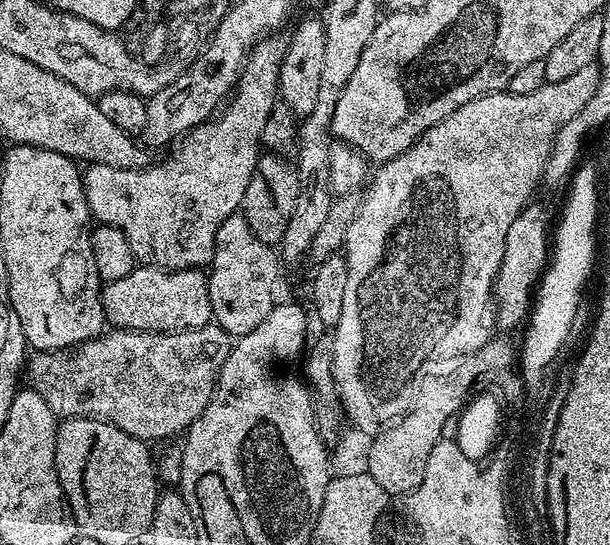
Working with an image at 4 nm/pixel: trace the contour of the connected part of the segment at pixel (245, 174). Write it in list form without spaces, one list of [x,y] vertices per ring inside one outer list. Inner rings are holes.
[[[265,37],[248,52],[248,58],[244,60],[244,68],[240,70],[240,79],[236,83],[236,89],[227,100],[226,106],[215,117],[207,119],[205,123],[199,123],[195,129],[183,136],[171,148],[171,151],[173,151],[169,159],[164,159],[161,163],[153,162],[149,166],[139,167],[138,169],[114,169],[110,165],[102,165],[101,163],[89,163],[83,168],[84,192],[86,193],[88,207],[92,210],[93,220],[97,224],[106,227],[122,229],[122,233],[126,233],[126,241],[130,241],[130,249],[134,253],[137,264],[150,267],[163,267],[166,271],[204,269],[211,264],[212,258],[214,257],[214,245],[216,244],[218,225],[222,225],[222,221],[226,221],[226,217],[233,215],[237,208],[243,204],[246,185],[250,185],[250,177],[254,173],[256,163],[262,154],[262,144],[260,142],[262,129],[266,129],[266,121],[270,117],[274,105],[278,102],[278,96],[280,94],[280,66],[284,60],[286,43],[283,38],[281,40],[276,38],[280,37]]]

